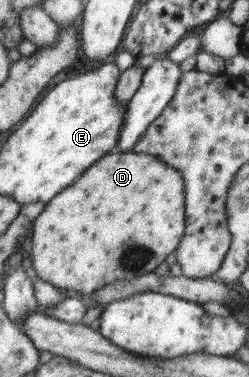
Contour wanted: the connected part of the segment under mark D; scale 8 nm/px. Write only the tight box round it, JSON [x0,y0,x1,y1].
[29,150,184,298]

